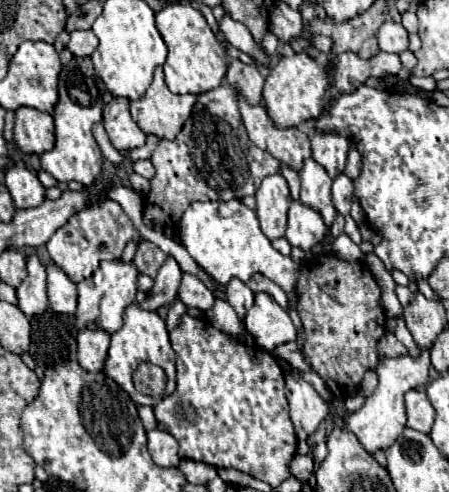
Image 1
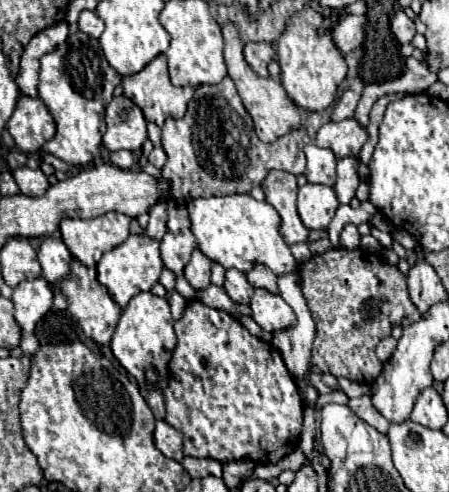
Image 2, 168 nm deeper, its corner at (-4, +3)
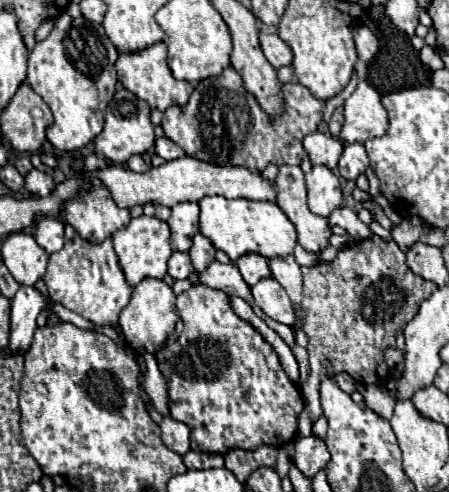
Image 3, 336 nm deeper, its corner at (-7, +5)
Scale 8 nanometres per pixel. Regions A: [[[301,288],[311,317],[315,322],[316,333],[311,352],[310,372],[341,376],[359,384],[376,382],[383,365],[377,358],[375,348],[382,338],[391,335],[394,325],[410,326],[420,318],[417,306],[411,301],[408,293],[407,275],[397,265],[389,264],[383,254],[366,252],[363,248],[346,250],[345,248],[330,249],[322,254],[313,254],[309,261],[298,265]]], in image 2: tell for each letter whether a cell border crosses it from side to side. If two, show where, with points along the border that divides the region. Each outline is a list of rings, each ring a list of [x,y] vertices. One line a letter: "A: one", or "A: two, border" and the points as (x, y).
A: one

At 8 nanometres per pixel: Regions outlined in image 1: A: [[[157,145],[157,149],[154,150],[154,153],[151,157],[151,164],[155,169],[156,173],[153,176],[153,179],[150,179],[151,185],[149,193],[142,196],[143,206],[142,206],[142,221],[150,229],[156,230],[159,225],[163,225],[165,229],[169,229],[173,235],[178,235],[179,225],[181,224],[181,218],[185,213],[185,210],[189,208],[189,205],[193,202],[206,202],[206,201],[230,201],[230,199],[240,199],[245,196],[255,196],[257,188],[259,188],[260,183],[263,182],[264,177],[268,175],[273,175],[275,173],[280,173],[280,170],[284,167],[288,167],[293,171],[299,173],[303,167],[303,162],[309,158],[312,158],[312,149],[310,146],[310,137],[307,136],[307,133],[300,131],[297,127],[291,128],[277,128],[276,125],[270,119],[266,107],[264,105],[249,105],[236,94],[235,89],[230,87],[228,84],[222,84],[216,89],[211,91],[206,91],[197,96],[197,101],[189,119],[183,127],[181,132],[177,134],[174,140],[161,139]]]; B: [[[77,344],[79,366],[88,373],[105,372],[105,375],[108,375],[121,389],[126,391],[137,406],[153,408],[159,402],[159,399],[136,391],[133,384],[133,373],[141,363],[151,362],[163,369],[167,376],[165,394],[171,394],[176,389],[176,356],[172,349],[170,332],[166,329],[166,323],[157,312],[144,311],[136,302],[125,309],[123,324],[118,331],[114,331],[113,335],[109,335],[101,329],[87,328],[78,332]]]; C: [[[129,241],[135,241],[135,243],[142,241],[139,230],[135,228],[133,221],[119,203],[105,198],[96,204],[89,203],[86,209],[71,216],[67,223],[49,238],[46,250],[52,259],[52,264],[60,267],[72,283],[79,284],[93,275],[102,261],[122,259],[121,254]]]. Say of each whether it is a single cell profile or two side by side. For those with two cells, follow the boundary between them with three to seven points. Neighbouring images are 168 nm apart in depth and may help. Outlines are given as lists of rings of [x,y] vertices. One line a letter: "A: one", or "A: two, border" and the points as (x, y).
A: two, border (237, 95), (238, 110), (248, 138), (254, 144), (270, 153), (279, 162), (281, 168)
B: two, border (110, 335), (107, 355), (102, 368), (103, 371)
C: one

